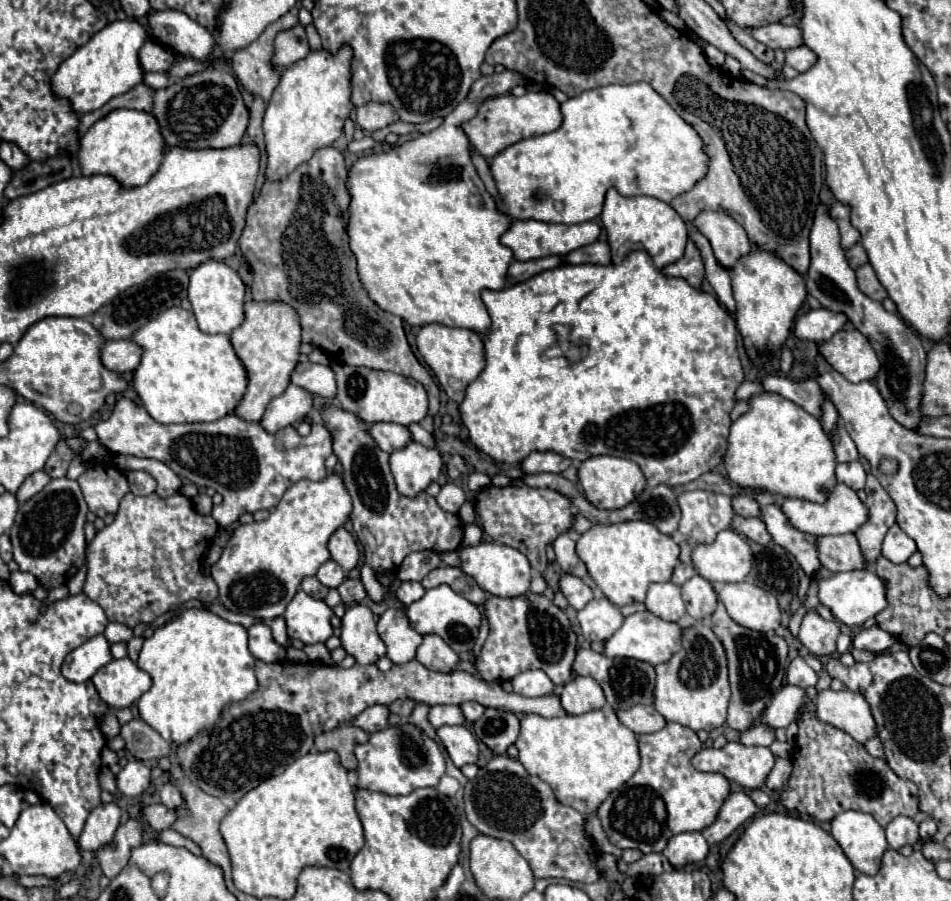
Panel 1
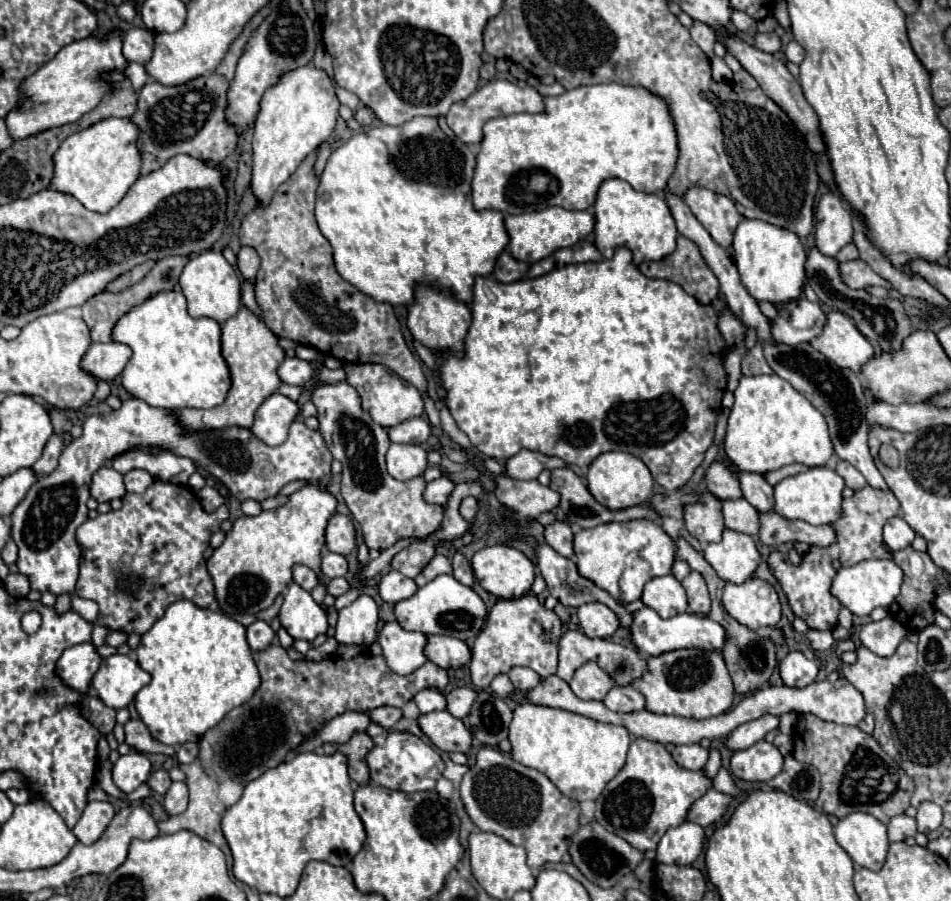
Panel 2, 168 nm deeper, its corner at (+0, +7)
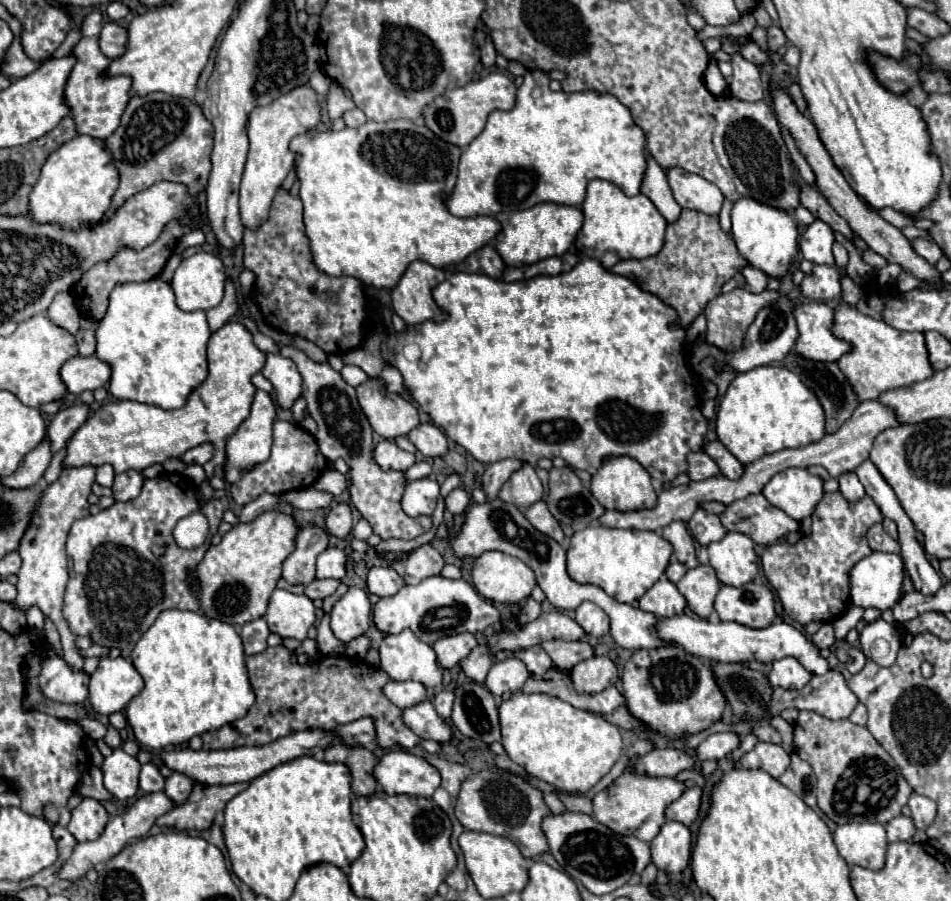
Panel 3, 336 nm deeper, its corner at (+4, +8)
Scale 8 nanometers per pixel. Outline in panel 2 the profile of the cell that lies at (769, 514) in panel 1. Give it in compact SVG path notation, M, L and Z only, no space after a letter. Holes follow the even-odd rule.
M737 468L735 472L739 474L743 498L761 514L773 512L773 486L769 486L761 474L745 474Z

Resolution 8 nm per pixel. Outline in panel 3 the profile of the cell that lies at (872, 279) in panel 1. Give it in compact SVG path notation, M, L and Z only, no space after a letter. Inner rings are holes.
M813 265L811 273L803 277L799 291L811 301L831 301L841 297L841 269L827 265Z

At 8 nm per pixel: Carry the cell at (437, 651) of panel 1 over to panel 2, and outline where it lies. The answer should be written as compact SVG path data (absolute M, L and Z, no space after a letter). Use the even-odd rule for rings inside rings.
M427 636L425 644L425 656L437 664L439 668L459 668L465 666L471 660L471 650L463 640L457 640L453 636Z

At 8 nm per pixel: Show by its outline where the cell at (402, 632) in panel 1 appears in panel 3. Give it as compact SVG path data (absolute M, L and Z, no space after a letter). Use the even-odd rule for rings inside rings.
M409 629L385 637L381 647L381 669L393 681L419 681L425 687L441 685L443 671L437 665L435 651L417 641Z

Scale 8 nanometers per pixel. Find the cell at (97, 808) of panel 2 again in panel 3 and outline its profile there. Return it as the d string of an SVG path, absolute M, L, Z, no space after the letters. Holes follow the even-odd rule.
M81 799L81 803L71 811L71 821L67 825L69 833L77 841L97 839L109 821L109 813L95 799Z

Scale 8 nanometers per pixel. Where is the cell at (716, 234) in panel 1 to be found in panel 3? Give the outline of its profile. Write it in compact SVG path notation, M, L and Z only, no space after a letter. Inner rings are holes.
M671 167L667 169L667 181L675 201L681 207L703 211L709 215L715 215L721 211L723 193L719 191L717 185L703 179L701 175L689 173L681 167Z

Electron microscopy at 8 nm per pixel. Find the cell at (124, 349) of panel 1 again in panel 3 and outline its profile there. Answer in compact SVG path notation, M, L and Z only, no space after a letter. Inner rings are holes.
M95 355L93 357L73 357L63 363L59 375L69 393L81 395L83 391L95 391L103 387L111 377L111 369L109 365L99 361Z

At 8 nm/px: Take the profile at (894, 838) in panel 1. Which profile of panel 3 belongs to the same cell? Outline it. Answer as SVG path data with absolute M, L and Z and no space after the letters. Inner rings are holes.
M895 817L893 821L889 821L885 825L885 831L887 831L887 839L893 843L893 841L911 841L913 839L913 833L915 833L915 825L913 825L913 819L911 817Z

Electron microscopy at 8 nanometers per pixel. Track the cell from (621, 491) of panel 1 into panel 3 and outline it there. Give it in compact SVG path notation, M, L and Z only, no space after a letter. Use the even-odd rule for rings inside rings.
M615 457L609 459L591 479L591 493L597 497L597 501L605 509L613 511L639 511L639 509L651 509L657 503L657 493L653 489L649 473L637 465L631 457Z

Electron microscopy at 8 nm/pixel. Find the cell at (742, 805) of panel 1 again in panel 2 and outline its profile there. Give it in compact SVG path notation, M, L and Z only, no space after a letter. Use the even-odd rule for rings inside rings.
M707 790L707 794L703 798L699 798L689 814L687 814L687 820L699 824L699 826L711 826L715 822L719 822L723 818L723 814L727 812L729 804L733 802L733 796L729 794L723 794L723 792L717 792L717 790Z

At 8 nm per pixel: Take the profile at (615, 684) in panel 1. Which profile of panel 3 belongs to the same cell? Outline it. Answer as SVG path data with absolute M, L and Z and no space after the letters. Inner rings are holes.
M543 641L541 647L547 651L547 655L553 659L553 665L561 671L571 671L577 663L591 657L591 645L587 641Z

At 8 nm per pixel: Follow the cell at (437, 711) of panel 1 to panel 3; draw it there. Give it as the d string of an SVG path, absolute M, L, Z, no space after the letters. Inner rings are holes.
M389 681L383 687L385 697L395 703L397 707L405 709L409 705L417 705L417 701L425 701L427 699L427 691L421 689L421 685L417 685L417 681Z

